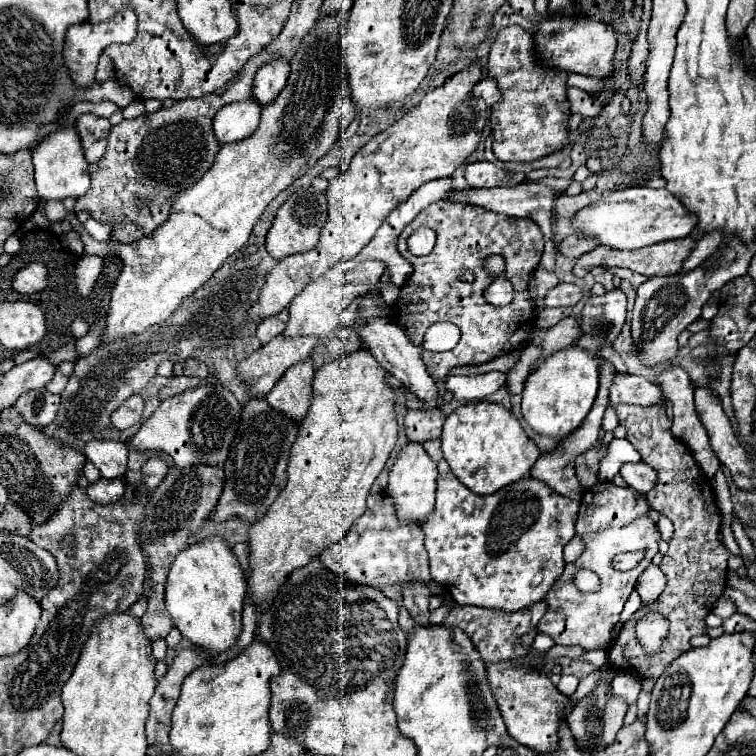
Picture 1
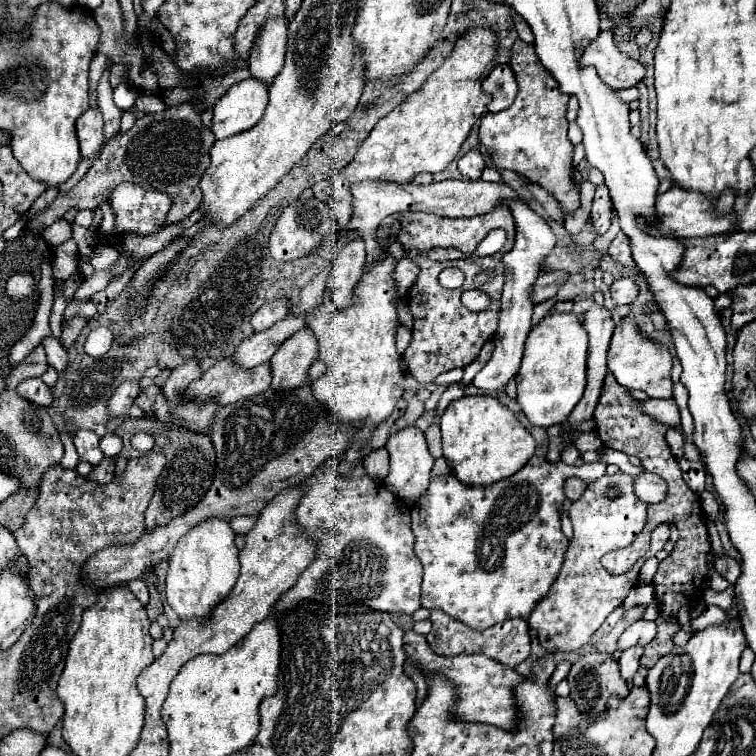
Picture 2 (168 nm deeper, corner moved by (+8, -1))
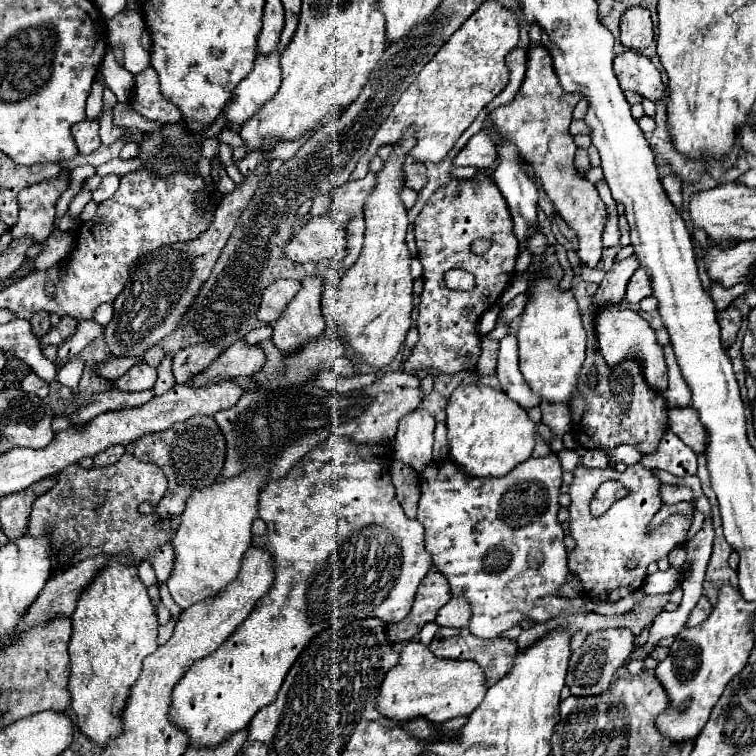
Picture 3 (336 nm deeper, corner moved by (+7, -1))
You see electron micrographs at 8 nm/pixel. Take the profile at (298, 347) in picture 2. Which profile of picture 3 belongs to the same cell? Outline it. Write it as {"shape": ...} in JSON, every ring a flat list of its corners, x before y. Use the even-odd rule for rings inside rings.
{"shape":[[310,275,302,279,300,291,282,311,278,321,272,325,274,329,272,339,278,349,290,353,298,349,298,345,304,345,304,341,310,341,312,337,324,333,326,319,320,309,320,299,322,299,322,277]]}

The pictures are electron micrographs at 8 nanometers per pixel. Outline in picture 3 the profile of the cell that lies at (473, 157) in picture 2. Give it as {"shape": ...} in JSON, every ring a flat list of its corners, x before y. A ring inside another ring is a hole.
{"shape":[[480,131,478,135,474,135,466,143,466,147,454,157,452,163,456,167,472,165,472,167,478,167,478,169,488,169,488,167,492,167,494,159,496,159,496,145,488,137,488,133]]}

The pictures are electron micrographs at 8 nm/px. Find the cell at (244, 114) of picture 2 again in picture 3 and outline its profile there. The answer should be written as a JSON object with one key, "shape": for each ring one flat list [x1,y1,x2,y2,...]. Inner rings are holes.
{"shape":[[280,53,274,57,258,57,254,69,238,83,226,105,226,121,230,129,240,129,280,87]]}

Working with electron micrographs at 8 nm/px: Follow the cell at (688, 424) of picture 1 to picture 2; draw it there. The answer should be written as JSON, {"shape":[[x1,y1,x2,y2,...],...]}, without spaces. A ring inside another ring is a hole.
{"shape":[[619,323,615,327,611,347,609,347,609,371,615,375,615,379,627,387,627,389,641,389,651,397,661,399,673,399,673,381,671,381,671,367,673,357,667,347,655,345,647,337,643,337,633,323]]}

